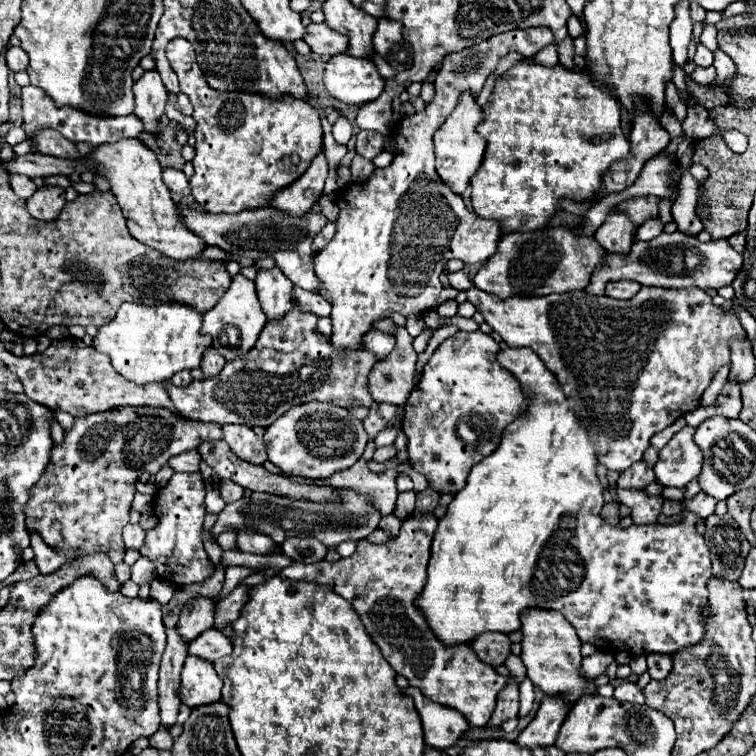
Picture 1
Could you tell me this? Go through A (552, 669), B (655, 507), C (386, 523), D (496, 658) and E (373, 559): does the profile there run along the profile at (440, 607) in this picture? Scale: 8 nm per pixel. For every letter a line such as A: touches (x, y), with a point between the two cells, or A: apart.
A: touches (557, 611)
B: touches (645, 524)
C: apart
D: touches (490, 630)
E: touches (421, 592)

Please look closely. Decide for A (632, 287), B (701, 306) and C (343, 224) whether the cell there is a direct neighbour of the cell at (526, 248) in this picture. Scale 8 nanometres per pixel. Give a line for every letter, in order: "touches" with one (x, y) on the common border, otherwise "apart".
A: apart
B: touches (524, 295)
C: touches (495, 248)

